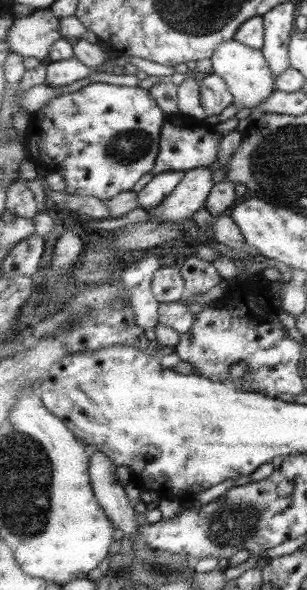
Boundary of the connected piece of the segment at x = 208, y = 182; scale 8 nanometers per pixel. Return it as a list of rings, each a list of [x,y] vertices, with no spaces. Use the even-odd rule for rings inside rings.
[[[212,167],[196,168],[186,174],[186,178],[170,198],[166,198],[156,209],[148,210],[148,213],[159,218],[152,220],[155,222],[180,222],[184,218],[193,218],[200,209],[207,207],[214,187],[216,183]]]

